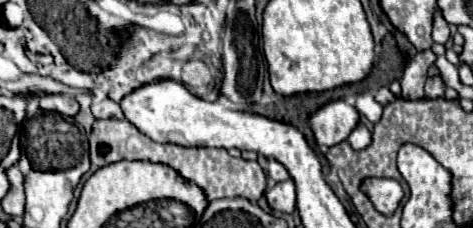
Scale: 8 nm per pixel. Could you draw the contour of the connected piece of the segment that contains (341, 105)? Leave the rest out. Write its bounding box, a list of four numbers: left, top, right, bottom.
[309,100,359,146]

